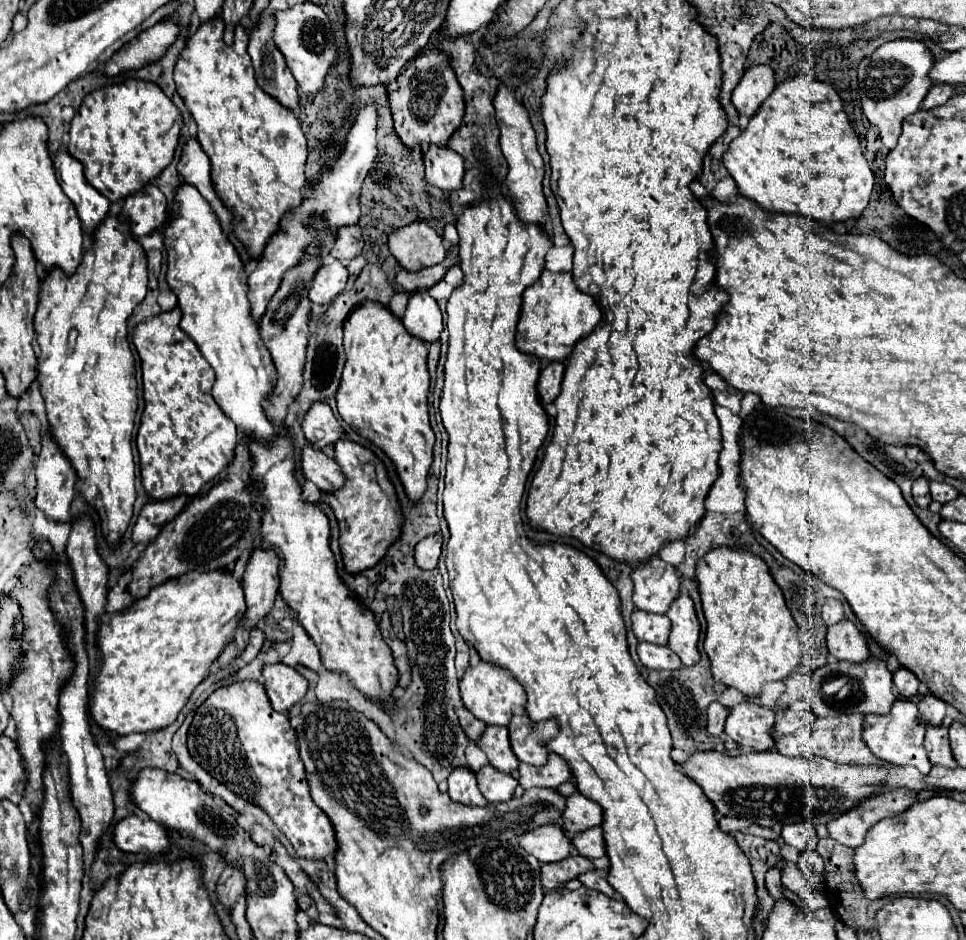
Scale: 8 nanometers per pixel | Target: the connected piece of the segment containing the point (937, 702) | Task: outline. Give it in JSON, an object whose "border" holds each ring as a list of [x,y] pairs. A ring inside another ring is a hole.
{"border":[[[933,694],[923,696],[917,706],[919,706],[921,718],[925,724],[941,724],[945,718],[945,712],[947,712],[947,702],[943,702],[941,698],[937,698]]]}

